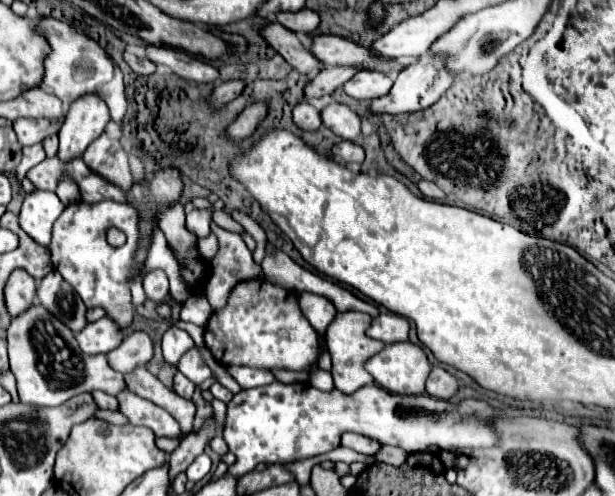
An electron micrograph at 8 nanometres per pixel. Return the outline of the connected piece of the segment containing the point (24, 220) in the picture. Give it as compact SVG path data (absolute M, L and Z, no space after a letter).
M35 190L31 194L25 194L19 212L19 224L35 242L47 248L51 244L51 226L63 210L65 206L55 192Z

